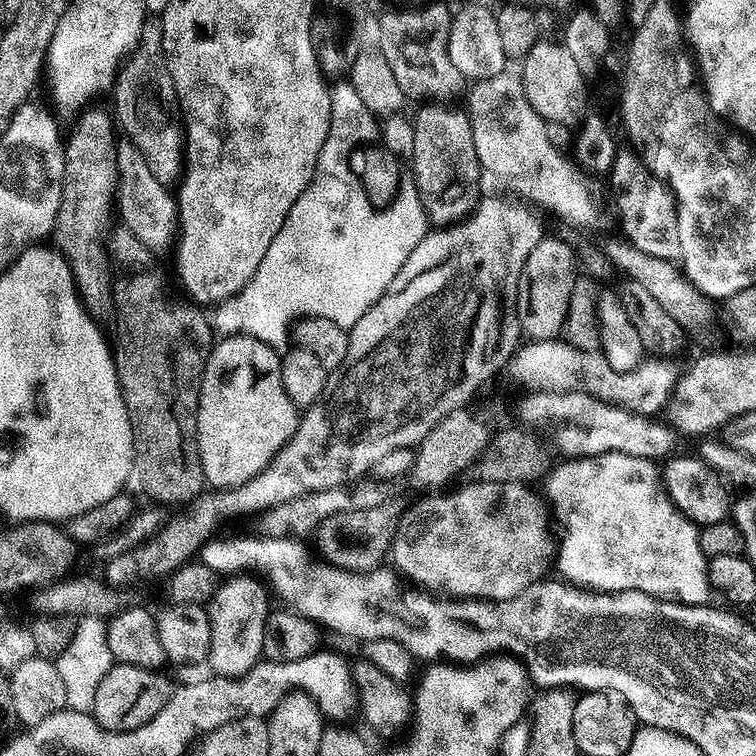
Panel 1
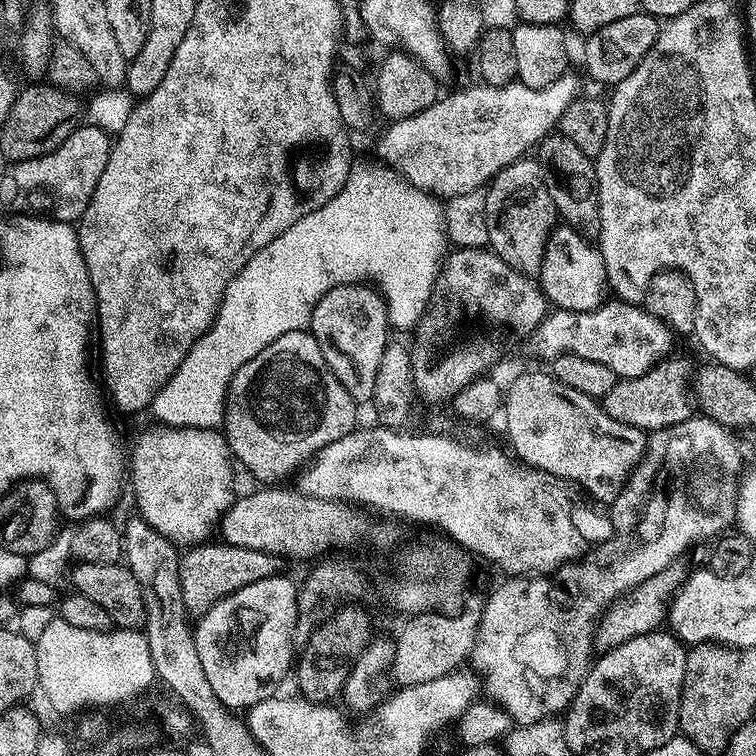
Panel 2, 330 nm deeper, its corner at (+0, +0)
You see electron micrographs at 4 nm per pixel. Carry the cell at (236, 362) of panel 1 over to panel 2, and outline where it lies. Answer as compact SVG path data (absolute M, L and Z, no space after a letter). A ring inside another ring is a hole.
M301 330L274 338L270 346L258 350L250 362L235 372L224 399L222 431L228 439L228 451L239 467L241 464L254 479L264 480L260 482L284 482L291 472L299 473L330 442L350 434L358 424L356 411L356 401L346 394L346 386L334 378L330 366L326 366L326 358L322 358L322 350L311 331Z

